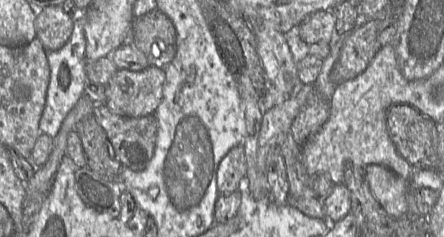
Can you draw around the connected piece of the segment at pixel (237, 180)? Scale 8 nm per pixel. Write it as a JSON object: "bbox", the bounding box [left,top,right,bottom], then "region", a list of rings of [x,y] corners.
{"bbox":[217,145,246,195],"region":[[[242,145],[232,148],[221,160],[217,169],[219,195],[238,190],[246,175],[246,158]]]}

